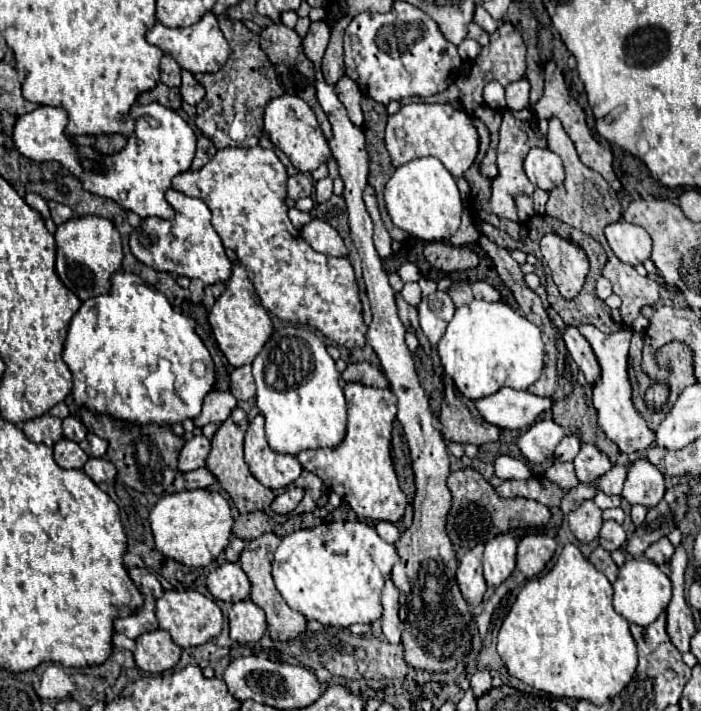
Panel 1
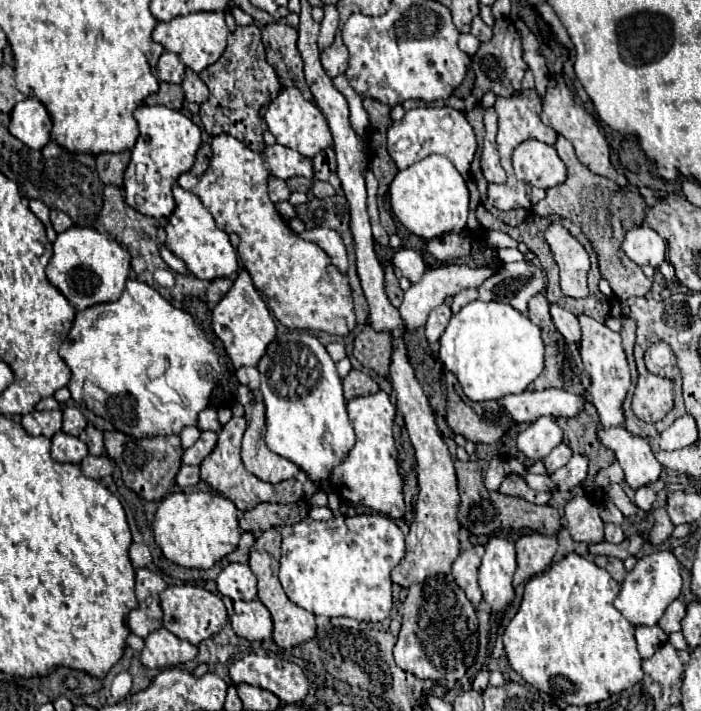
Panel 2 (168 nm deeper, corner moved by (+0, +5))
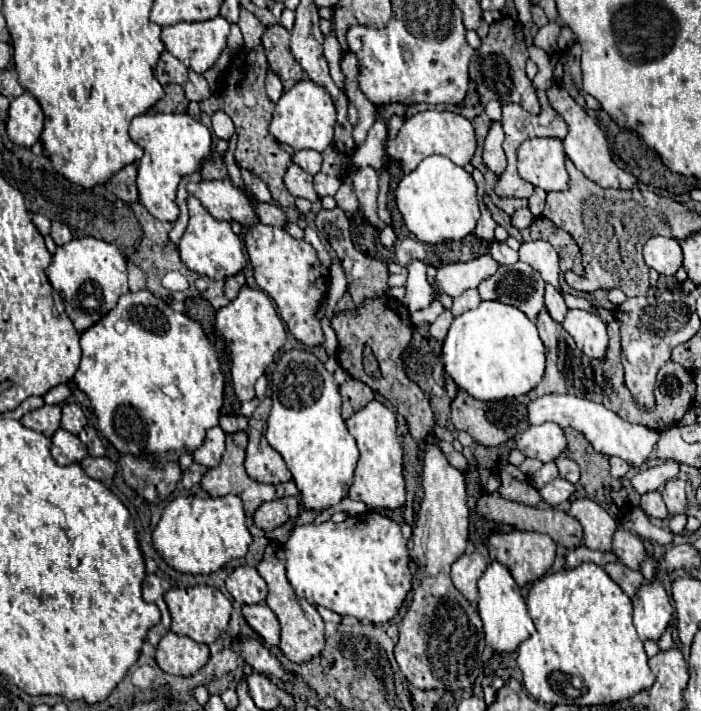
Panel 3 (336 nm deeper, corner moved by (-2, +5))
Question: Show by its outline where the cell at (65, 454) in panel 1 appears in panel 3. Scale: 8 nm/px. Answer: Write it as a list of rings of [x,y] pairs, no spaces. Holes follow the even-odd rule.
[[[58,429],[52,435],[52,457],[58,465],[80,463],[88,455],[86,445],[66,429]]]

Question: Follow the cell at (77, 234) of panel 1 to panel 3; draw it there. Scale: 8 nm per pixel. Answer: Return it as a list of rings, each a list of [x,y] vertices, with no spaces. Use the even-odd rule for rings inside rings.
[[[78,237],[66,245],[60,245],[50,267],[46,269],[46,275],[64,299],[66,313],[80,333],[114,309],[118,299],[128,291],[128,263],[124,255],[116,245],[96,237]]]

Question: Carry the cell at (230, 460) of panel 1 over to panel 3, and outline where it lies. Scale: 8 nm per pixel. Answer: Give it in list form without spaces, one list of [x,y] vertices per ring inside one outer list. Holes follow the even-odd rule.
[[[236,431],[232,435],[226,437],[226,451],[222,455],[222,461],[218,467],[214,469],[208,469],[208,473],[202,477],[202,487],[212,495],[212,497],[222,497],[222,495],[228,495],[228,493],[234,493],[238,495],[242,501],[244,501],[244,511],[246,511],[246,517],[250,519],[254,515],[254,511],[264,503],[264,501],[270,501],[270,499],[276,499],[276,493],[274,493],[274,487],[272,485],[262,485],[254,479],[248,477],[248,473],[244,471],[244,453],[246,453],[246,445],[248,445],[248,437],[244,431]]]

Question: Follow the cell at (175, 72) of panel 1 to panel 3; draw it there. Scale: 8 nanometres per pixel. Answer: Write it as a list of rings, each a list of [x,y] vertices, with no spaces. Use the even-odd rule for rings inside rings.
[[[164,51],[156,65],[156,79],[162,85],[168,85],[168,83],[184,85],[188,81],[188,67],[184,63],[180,63],[172,53]]]

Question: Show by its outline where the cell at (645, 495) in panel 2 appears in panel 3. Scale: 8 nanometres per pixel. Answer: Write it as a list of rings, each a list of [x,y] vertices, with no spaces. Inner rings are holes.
[[[666,461],[666,463],[658,465],[658,467],[638,471],[636,477],[632,479],[632,485],[640,495],[660,491],[660,489],[664,489],[666,481],[676,477],[676,473],[678,473],[678,463],[676,461]]]

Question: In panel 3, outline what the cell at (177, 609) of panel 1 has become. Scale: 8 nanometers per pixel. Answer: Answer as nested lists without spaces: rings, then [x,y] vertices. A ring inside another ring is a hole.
[[[196,585],[196,587],[186,587],[186,589],[170,589],[166,595],[166,605],[172,615],[172,631],[178,635],[186,635],[194,639],[196,643],[206,643],[210,645],[216,641],[228,627],[230,613],[232,613],[232,603],[214,587],[208,585]]]

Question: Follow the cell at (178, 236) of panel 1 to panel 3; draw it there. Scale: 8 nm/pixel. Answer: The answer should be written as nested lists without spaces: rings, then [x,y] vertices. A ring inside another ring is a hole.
[[[188,195],[186,203],[188,203],[188,211],[190,211],[190,221],[188,221],[188,227],[186,227],[180,243],[178,243],[182,263],[190,271],[204,275],[208,279],[226,279],[230,275],[240,273],[242,267],[246,265],[246,259],[244,259],[244,253],[242,253],[242,243],[240,243],[238,235],[232,231],[230,223],[216,221],[202,207],[202,203],[192,195]]]

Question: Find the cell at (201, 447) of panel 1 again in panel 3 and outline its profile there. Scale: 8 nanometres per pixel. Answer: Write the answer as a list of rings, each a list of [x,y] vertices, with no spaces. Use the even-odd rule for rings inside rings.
[[[212,427],[206,433],[204,443],[194,451],[194,461],[204,465],[204,467],[216,467],[220,463],[220,457],[224,453],[224,439],[226,433],[220,427]]]

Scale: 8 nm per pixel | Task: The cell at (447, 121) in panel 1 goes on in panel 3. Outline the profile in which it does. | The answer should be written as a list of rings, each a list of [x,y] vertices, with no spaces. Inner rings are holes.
[[[432,109],[416,113],[414,117],[406,119],[402,129],[398,131],[396,139],[390,139],[388,145],[386,145],[388,159],[400,161],[404,173],[414,171],[420,165],[422,159],[426,159],[426,157],[430,157],[434,153],[448,157],[458,167],[464,167],[464,165],[470,163],[474,151],[476,151],[476,137],[474,137],[472,123],[466,117],[458,115],[458,113],[452,113],[452,111],[432,111]]]

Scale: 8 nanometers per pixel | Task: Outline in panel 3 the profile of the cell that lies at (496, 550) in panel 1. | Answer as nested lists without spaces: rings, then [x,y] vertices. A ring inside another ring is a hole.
[[[492,561],[486,567],[484,575],[478,581],[478,597],[480,597],[478,613],[480,613],[482,623],[484,623],[484,635],[494,651],[498,651],[498,653],[516,651],[520,641],[524,641],[528,635],[534,633],[532,619],[526,613],[526,603],[520,595],[516,581],[512,579],[512,575],[504,563]]]

